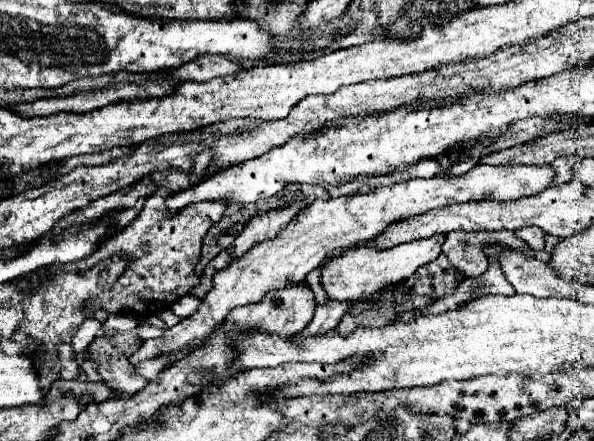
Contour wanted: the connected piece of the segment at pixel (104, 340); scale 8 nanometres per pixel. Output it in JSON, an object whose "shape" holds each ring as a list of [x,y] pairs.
{"shape":[[[116,330],[112,336],[98,336],[88,344],[84,360],[98,364],[98,374],[102,380],[114,388],[116,396],[132,396],[146,386],[144,378],[134,372],[134,366],[128,358],[140,348],[142,338],[138,330]]]}

